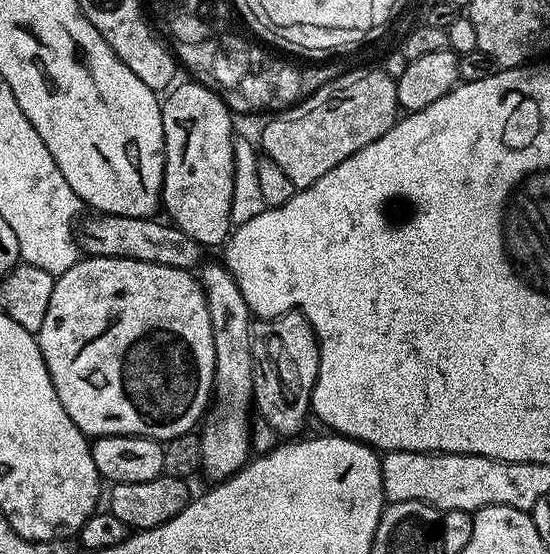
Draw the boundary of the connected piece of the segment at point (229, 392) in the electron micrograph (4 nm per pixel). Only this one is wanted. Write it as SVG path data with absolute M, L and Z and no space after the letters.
M220 260L208 261L200 266L199 280L207 299L207 309L211 311L211 331L215 339L217 396L215 408L212 410L213 418L211 413L204 422L205 429L203 425L200 430L203 443L201 467L204 476L209 476L210 482L216 483L233 477L251 457L251 420L249 421L249 409L251 413L253 399L251 339L255 318L249 312L247 299L243 299L243 291L239 291L229 268Z

